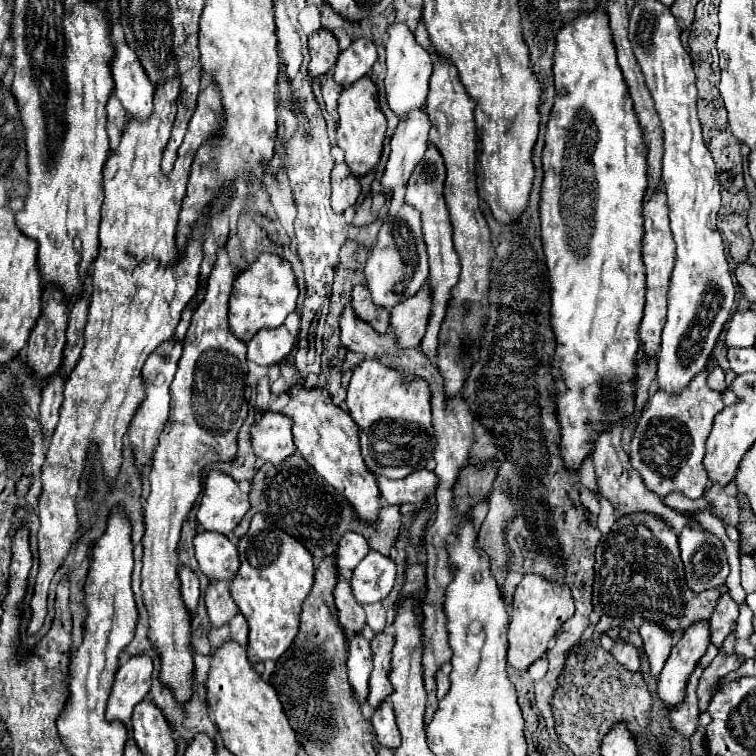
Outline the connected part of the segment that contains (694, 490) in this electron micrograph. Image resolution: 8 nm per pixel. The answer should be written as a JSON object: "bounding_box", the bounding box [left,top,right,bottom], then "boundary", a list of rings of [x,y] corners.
{"bounding_box":[631,358,723,498],"boundary":[[[711,358],[711,364],[701,372],[701,376],[695,376],[695,380],[679,394],[679,396],[667,396],[665,392],[655,392],[649,400],[649,406],[641,412],[639,420],[637,420],[637,430],[633,434],[631,440],[631,466],[641,474],[645,486],[655,492],[657,496],[667,496],[669,492],[681,492],[687,498],[701,498],[705,488],[707,488],[707,470],[703,466],[703,458],[705,458],[705,442],[711,434],[713,428],[713,418],[721,412],[723,402],[721,402],[721,394],[711,390],[707,386],[707,374],[711,370],[711,366],[717,364],[715,358]]]}

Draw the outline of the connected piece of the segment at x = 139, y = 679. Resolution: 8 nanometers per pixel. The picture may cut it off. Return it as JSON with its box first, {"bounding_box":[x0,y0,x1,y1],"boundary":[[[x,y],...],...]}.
{"bounding_box":[107,654,153,722],"boundary":[[[135,654],[123,666],[119,666],[107,702],[107,718],[127,722],[133,714],[133,708],[143,702],[151,690],[151,676],[153,660],[149,654]]]}

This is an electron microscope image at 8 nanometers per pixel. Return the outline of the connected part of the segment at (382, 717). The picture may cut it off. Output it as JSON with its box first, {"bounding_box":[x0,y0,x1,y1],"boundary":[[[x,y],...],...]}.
{"bounding_box":[371,700,401,748],"boundary":[[[387,700],[375,708],[375,712],[371,716],[371,724],[375,728],[377,742],[381,742],[383,746],[397,748],[401,744],[401,736],[397,730],[397,724],[395,724],[395,714],[393,714],[393,708]]]}

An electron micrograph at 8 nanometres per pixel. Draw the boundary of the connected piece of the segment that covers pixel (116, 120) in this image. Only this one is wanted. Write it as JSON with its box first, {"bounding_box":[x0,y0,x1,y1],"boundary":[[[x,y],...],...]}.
{"bounding_box":[107,92,127,130],"boundary":[[[115,92],[111,94],[111,98],[109,98],[109,102],[107,102],[107,118],[109,118],[109,122],[113,122],[119,130],[123,130],[123,124],[127,122],[127,112],[125,112],[121,100],[115,96]]]}

